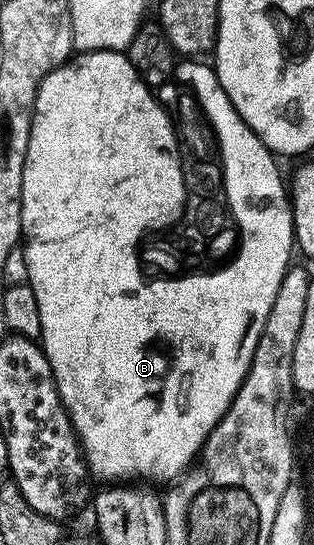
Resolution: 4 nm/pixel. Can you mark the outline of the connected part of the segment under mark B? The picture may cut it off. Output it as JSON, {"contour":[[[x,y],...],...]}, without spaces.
{"contour":[[[83,52],[83,53],[80,53],[80,54],[77,54],[77,55],[74,55],[74,56],[73,56],[73,57],[72,57],[72,58],[70,58],[70,59],[68,59],[68,60],[66,60],[66,61],[65,61],[65,63],[63,63],[63,64],[61,64],[61,65],[60,65],[60,66],[58,66],[58,67],[57,67],[57,68],[53,68],[53,69],[52,69],[52,70],[50,70],[50,72],[48,72],[48,74],[47,74],[47,75],[46,75],[46,76],[45,76],[45,77],[44,77],[44,78],[43,78],[43,82],[42,82],[42,83],[41,83],[41,85],[40,85],[40,86],[39,86],[39,90],[38,90],[38,91],[37,91],[37,97],[36,97],[36,98],[35,98],[35,102],[34,102],[34,103],[33,103],[33,121],[32,121],[32,122],[31,122],[31,130],[30,130],[30,131],[29,131],[29,141],[28,141],[28,142],[27,142],[27,154],[26,154],[26,155],[25,155],[25,161],[24,161],[24,162],[23,162],[23,190],[22,190],[22,191],[21,191],[21,240],[22,240],[22,241],[23,241],[23,247],[24,247],[24,249],[25,249],[25,257],[26,257],[26,258],[27,258],[27,274],[28,274],[28,275],[29,275],[29,278],[28,278],[28,281],[27,281],[27,282],[28,282],[28,284],[29,284],[29,285],[30,285],[30,286],[31,286],[31,290],[32,290],[32,291],[33,291],[33,293],[34,293],[34,294],[35,294],[35,302],[39,302],[39,322],[40,322],[40,323],[41,323],[41,338],[40,338],[40,341],[39,341],[39,343],[40,343],[40,345],[41,345],[41,348],[42,348],[42,350],[44,350],[44,351],[45,351],[45,357],[46,357],[46,358],[47,358],[47,362],[48,362],[48,363],[49,363],[49,365],[50,365],[50,366],[51,366],[51,370],[52,370],[52,371],[53,371],[53,377],[54,377],[54,378],[55,378],[55,382],[56,382],[56,383],[57,383],[57,392],[58,392],[58,393],[59,393],[59,394],[60,394],[60,395],[61,395],[61,401],[62,401],[62,402],[63,402],[63,406],[64,406],[64,407],[65,407],[65,408],[66,408],[66,410],[67,410],[67,411],[69,411],[69,417],[70,417],[70,418],[71,418],[71,422],[72,422],[72,423],[73,423],[73,429],[74,429],[74,430],[76,430],[76,432],[77,432],[77,439],[78,439],[78,440],[80,440],[80,442],[81,442],[81,451],[82,451],[82,453],[83,453],[83,455],[84,455],[84,458],[85,458],[85,462],[86,462],[86,464],[88,464],[88,465],[89,465],[89,470],[90,470],[90,473],[92,473],[92,475],[93,475],[93,476],[94,476],[94,477],[97,477],[97,476],[102,476],[102,478],[103,478],[103,479],[105,479],[105,482],[111,482],[111,481],[114,481],[114,480],[125,480],[125,479],[128,479],[128,478],[141,478],[141,477],[137,477],[137,476],[147,476],[147,477],[149,477],[149,478],[153,478],[153,479],[155,479],[155,480],[165,480],[165,481],[164,481],[164,482],[173,482],[173,481],[176,481],[176,479],[177,479],[177,477],[178,477],[178,476],[180,476],[180,475],[181,475],[181,473],[182,473],[182,472],[184,472],[184,471],[185,471],[185,469],[186,469],[186,468],[188,468],[188,467],[189,467],[189,465],[190,465],[190,464],[192,464],[192,463],[194,463],[194,461],[196,461],[196,460],[197,460],[197,459],[198,459],[198,456],[199,456],[199,453],[200,453],[200,451],[201,451],[201,449],[202,449],[202,448],[204,448],[204,447],[205,447],[205,439],[206,439],[206,438],[208,438],[208,436],[209,436],[209,435],[210,435],[210,434],[211,434],[211,430],[215,430],[215,426],[216,426],[216,425],[217,425],[217,423],[219,423],[219,421],[221,421],[221,420],[222,420],[222,419],[223,419],[223,417],[225,417],[225,415],[226,415],[226,414],[227,414],[227,410],[228,410],[228,409],[229,409],[229,407],[230,407],[230,406],[231,406],[231,402],[232,402],[232,401],[233,401],[233,399],[234,399],[234,398],[235,398],[235,394],[236,394],[236,393],[237,393],[237,391],[238,391],[238,390],[239,390],[239,386],[240,386],[240,385],[241,385],[241,383],[242,383],[242,382],[243,382],[243,378],[244,378],[244,377],[245,377],[245,375],[246,375],[246,374],[247,374],[247,370],[248,370],[248,369],[249,369],[249,367],[250,367],[250,366],[251,366],[251,358],[252,358],[252,357],[253,357],[253,355],[254,355],[254,354],[255,354],[255,346],[256,346],[256,345],[257,345],[257,343],[258,343],[258,342],[259,342],[259,334],[263,334],[263,322],[267,322],[267,314],[271,314],[271,306],[272,306],[272,304],[273,304],[273,303],[274,303],[274,302],[275,302],[275,294],[279,294],[279,282],[283,282],[283,278],[284,278],[284,277],[285,277],[285,272],[286,272],[286,271],[287,271],[287,269],[288,269],[288,268],[289,268],[289,267],[291,267],[291,261],[292,261],[292,260],[289,260],[289,259],[291,259],[291,258],[292,258],[292,256],[293,256],[293,252],[294,252],[294,256],[295,256],[295,241],[294,241],[294,239],[293,239],[293,208],[292,208],[292,206],[291,206],[291,205],[289,205],[289,194],[288,194],[288,191],[287,191],[287,180],[286,180],[286,177],[284,177],[284,178],[283,178],[283,177],[281,177],[281,168],[280,168],[280,166],[279,166],[279,165],[277,165],[277,163],[279,163],[279,160],[278,160],[278,157],[277,157],[277,156],[276,156],[276,155],[274,155],[274,153],[272,153],[272,152],[270,152],[270,151],[269,151],[269,148],[268,148],[268,147],[267,147],[267,146],[263,146],[263,142],[259,142],[259,138],[258,138],[258,137],[257,137],[257,135],[256,135],[256,134],[255,134],[255,130],[251,130],[251,126],[247,126],[247,122],[243,122],[243,118],[239,118],[239,110],[235,110],[235,106],[231,106],[231,98],[227,98],[227,90],[223,90],[223,86],[222,86],[222,85],[221,85],[221,83],[220,83],[220,82],[219,82],[219,78],[218,78],[218,77],[217,77],[217,70],[216,70],[216,68],[214,68],[214,67],[213,67],[213,65],[212,65],[212,63],[209,63],[209,62],[205,62],[205,64],[197,64],[197,63],[201,63],[201,62],[198,62],[198,61],[197,61],[197,60],[196,60],[196,59],[193,59],[193,58],[185,58],[185,59],[182,59],[182,60],[181,60],[181,61],[180,61],[180,63],[178,63],[178,65],[177,65],[177,67],[176,67],[176,69],[175,69],[175,80],[176,80],[176,83],[178,83],[178,82],[179,82],[179,83],[181,83],[181,84],[189,84],[189,88],[190,88],[190,90],[191,90],[191,91],[193,91],[193,96],[161,96],[161,95],[165,95],[165,94],[154,94],[154,93],[153,93],[153,92],[152,92],[152,91],[151,91],[151,89],[149,89],[149,87],[147,87],[147,86],[146,86],[146,84],[144,84],[144,83],[143,83],[143,82],[142,82],[142,81],[141,81],[141,79],[140,79],[140,78],[139,78],[139,74],[138,74],[138,73],[137,73],[137,71],[136,71],[136,70],[135,70],[135,66],[131,66],[131,62],[130,62],[130,61],[129,61],[129,58],[128,58],[128,55],[126,55],[126,53],[125,53],[125,52]]]}

